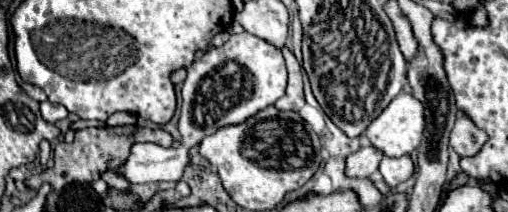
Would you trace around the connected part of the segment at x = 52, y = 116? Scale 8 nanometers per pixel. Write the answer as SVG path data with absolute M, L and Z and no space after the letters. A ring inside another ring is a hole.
M44 101L44 103L40 103L40 109L42 109L42 117L44 117L48 123L56 123L56 121L68 117L66 107L62 107L62 105L58 105L58 103ZM44 107L46 107L46 113L44 113Z

